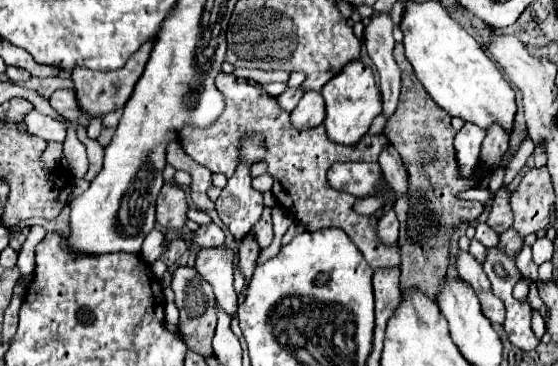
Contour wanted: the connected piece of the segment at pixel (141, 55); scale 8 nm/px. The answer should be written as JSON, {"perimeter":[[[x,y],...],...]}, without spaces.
{"perimeter":[[[154,39],[148,41],[146,45],[142,45],[132,57],[130,61],[118,69],[118,71],[90,71],[86,67],[74,67],[72,69],[72,81],[74,81],[74,89],[76,89],[76,99],[78,99],[78,107],[82,109],[84,115],[90,115],[90,119],[94,117],[104,117],[110,111],[122,109],[126,105],[126,101],[132,95],[132,89],[136,85],[136,81],[140,79],[140,75],[144,73],[144,65],[148,61],[148,55],[154,47]]]}

